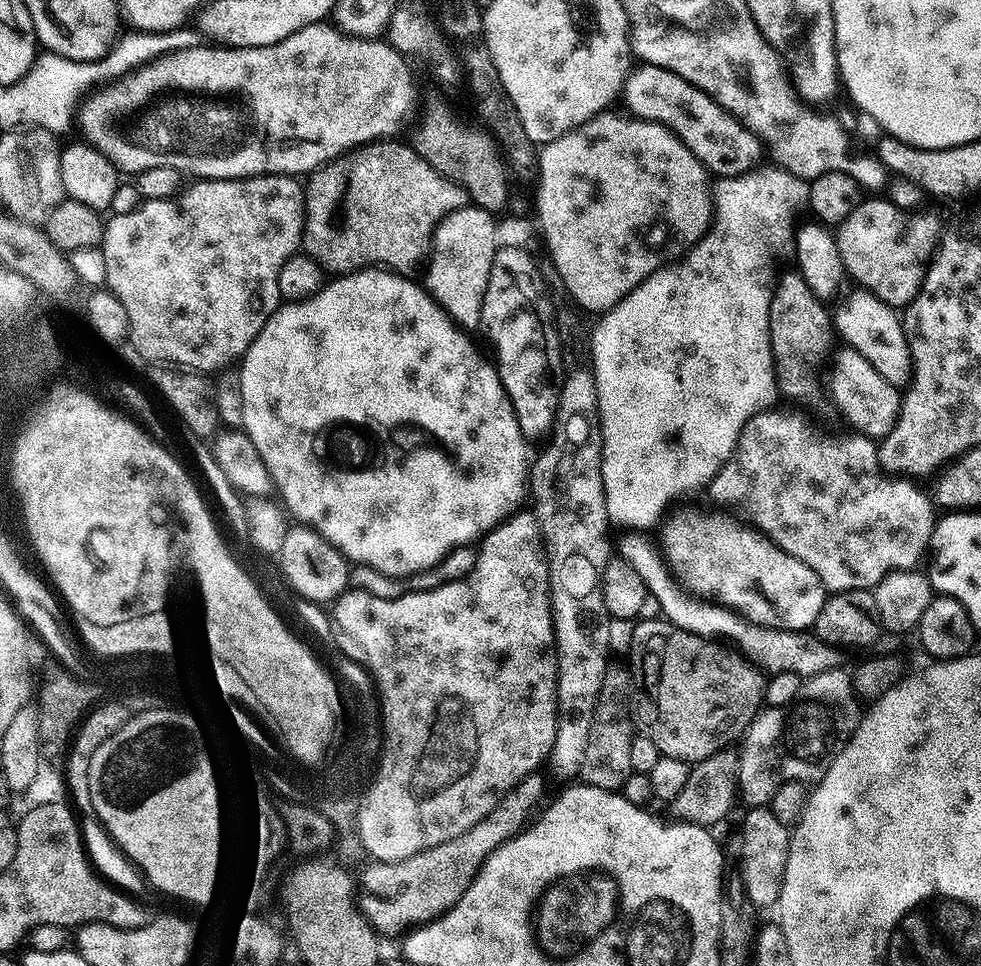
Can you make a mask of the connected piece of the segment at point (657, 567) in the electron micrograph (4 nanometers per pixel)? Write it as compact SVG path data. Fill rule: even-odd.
M628 530L618 540L619 559L630 562L642 578L644 585L648 587L648 595L660 607L659 615L687 632L693 632L699 636L709 638L723 638L738 646L738 651L745 660L752 661L757 668L765 673L789 672L798 674L801 678L817 676L831 668L841 667L841 649L835 644L822 642L811 631L787 632L781 628L767 628L761 624L750 622L738 612L715 602L709 602L703 598L697 598L684 591L677 583L675 577L668 571L667 563L661 549L655 543L647 540L647 535L636 530Z

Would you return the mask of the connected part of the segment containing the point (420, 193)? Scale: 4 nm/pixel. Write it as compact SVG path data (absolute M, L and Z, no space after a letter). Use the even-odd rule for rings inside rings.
M385 138L361 144L307 177L302 248L329 273L343 274L373 266L383 266L401 274L411 273L411 268L429 255L432 236L440 223L451 212L469 203L468 192L462 185L434 170L434 166L430 166L430 162L422 159L407 143L399 144L398 141Z

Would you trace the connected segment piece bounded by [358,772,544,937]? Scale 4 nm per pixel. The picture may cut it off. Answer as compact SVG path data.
M538 772L532 773L518 786L512 787L499 800L498 806L466 833L451 839L450 842L442 842L441 845L430 848L431 852L444 852L444 856L421 856L420 853L412 855L406 861L408 884L397 891L393 901L368 895L368 904L358 904L377 935L399 937L413 927L439 919L451 909L468 889L489 854L511 840L529 821L528 816L532 808L544 792L544 780L540 775Z

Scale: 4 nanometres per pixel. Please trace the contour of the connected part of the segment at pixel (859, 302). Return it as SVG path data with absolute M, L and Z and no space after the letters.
M855 291L845 300L844 305L834 312L834 328L839 339L841 336L847 347L862 354L862 358L866 358L866 362L870 362L870 366L874 366L874 370L878 370L878 374L882 374L882 378L890 382L890 386L907 389L912 383L912 355L906 342L901 313L882 302L872 292Z

